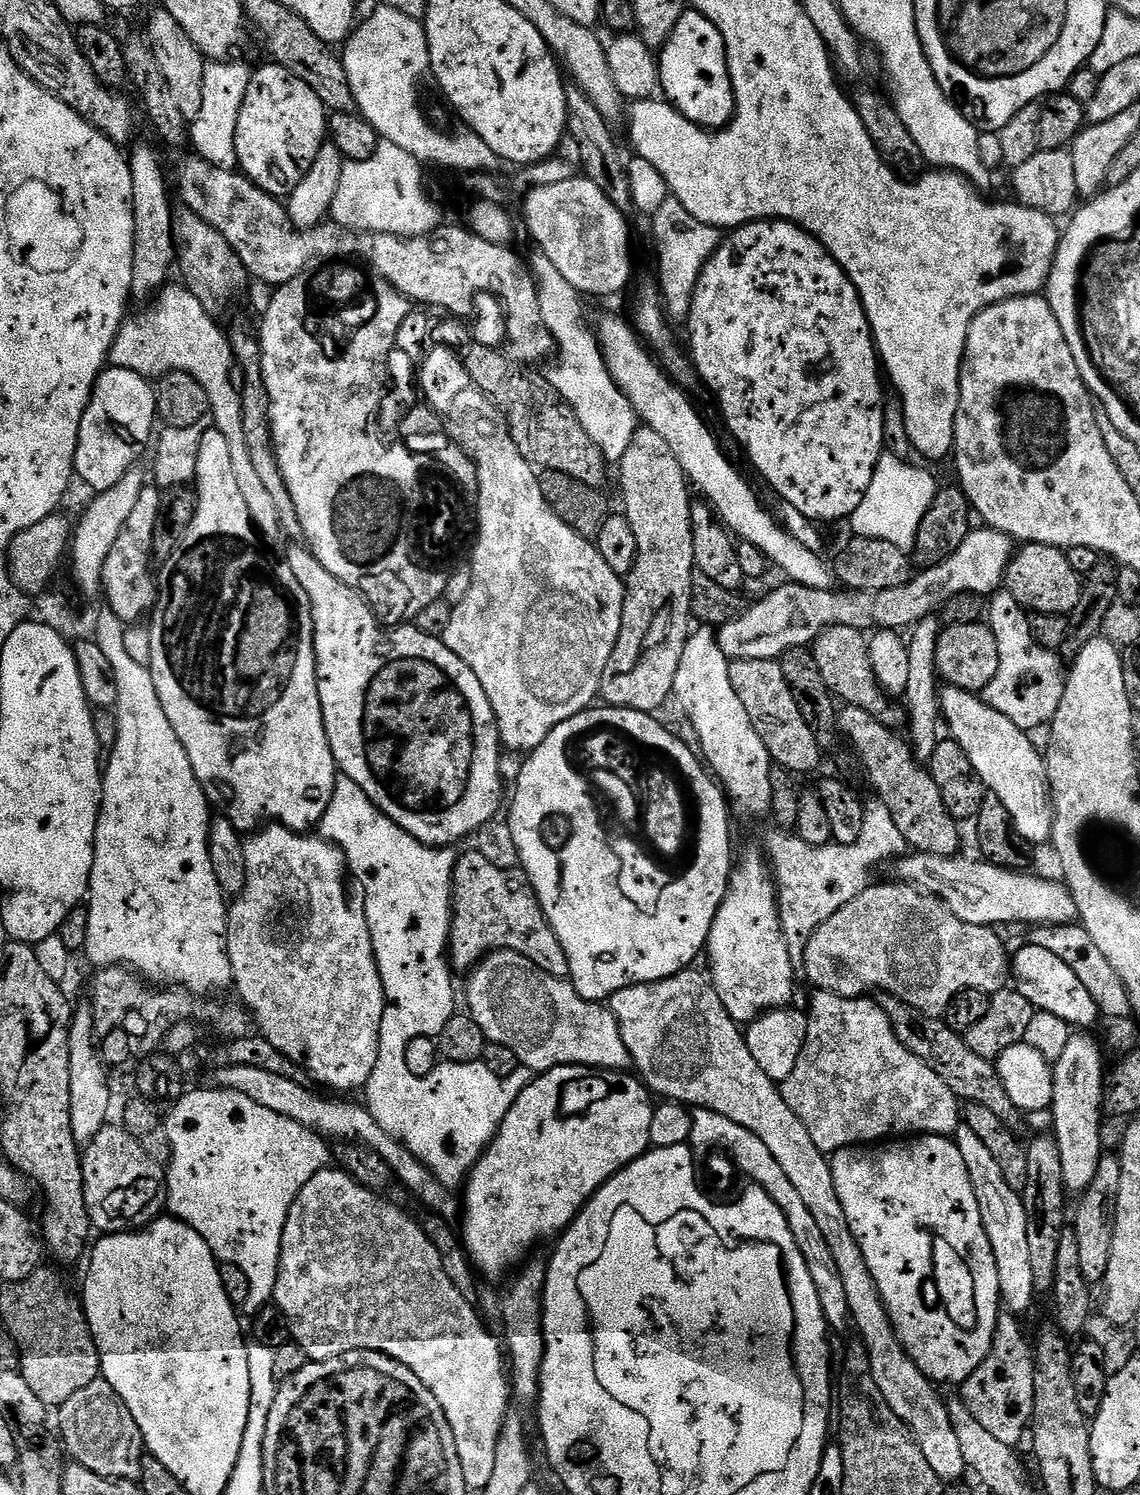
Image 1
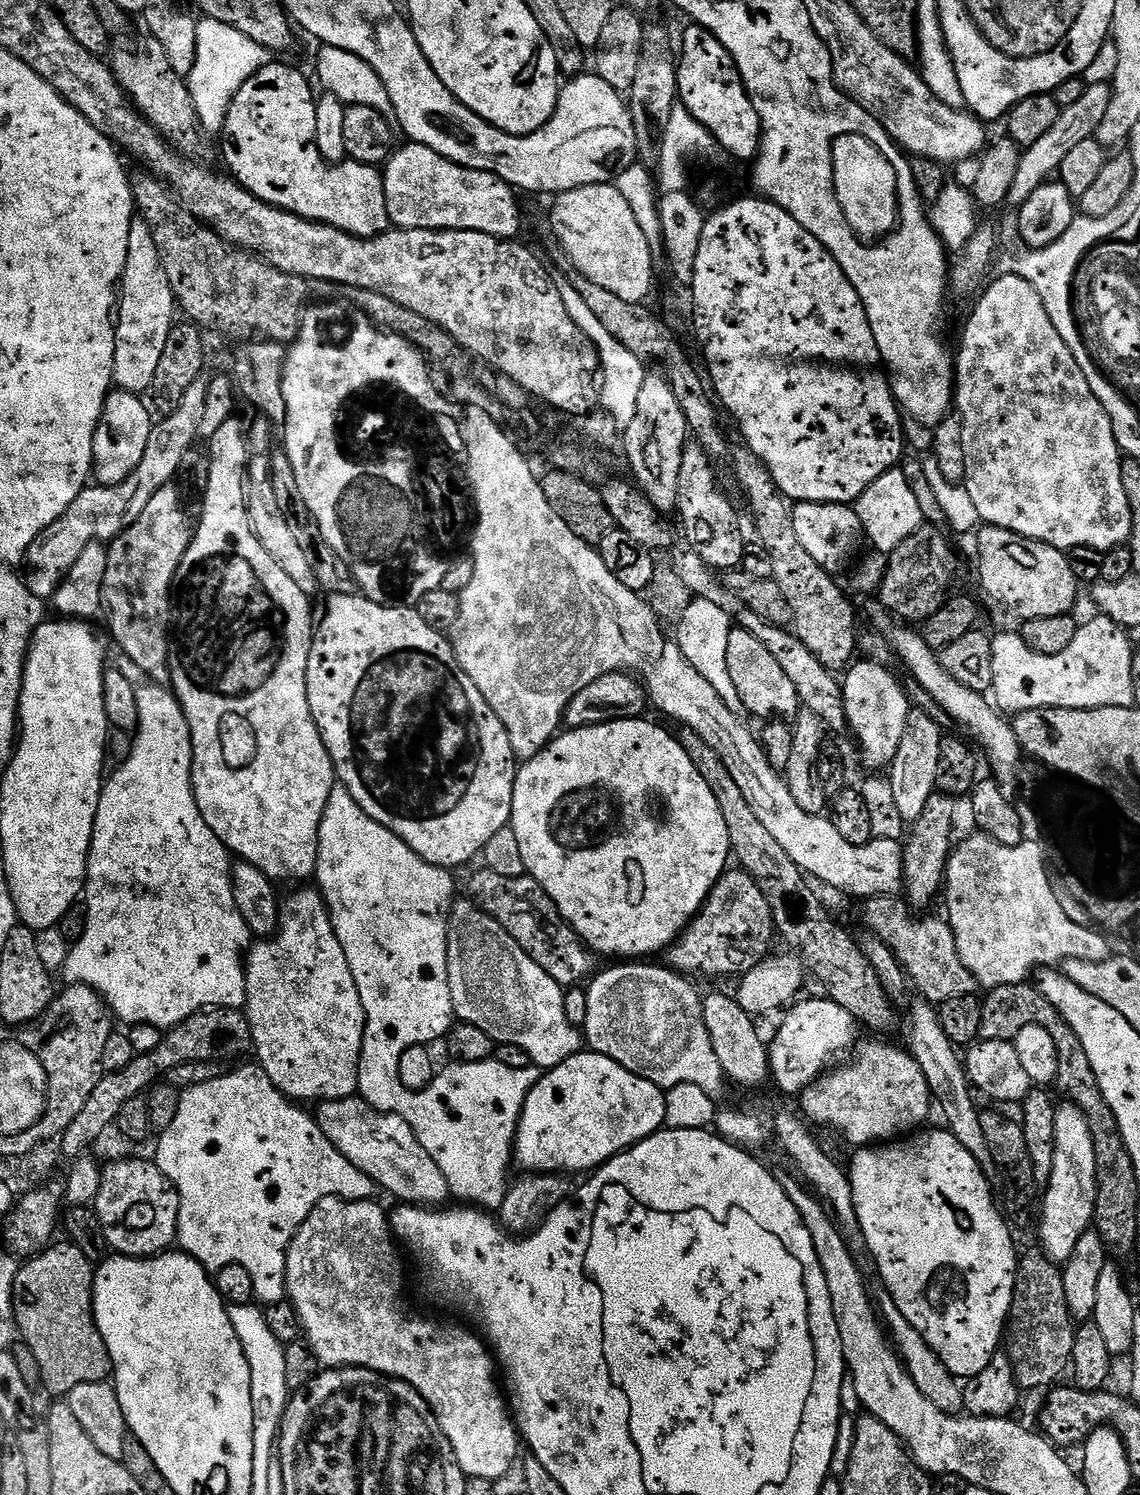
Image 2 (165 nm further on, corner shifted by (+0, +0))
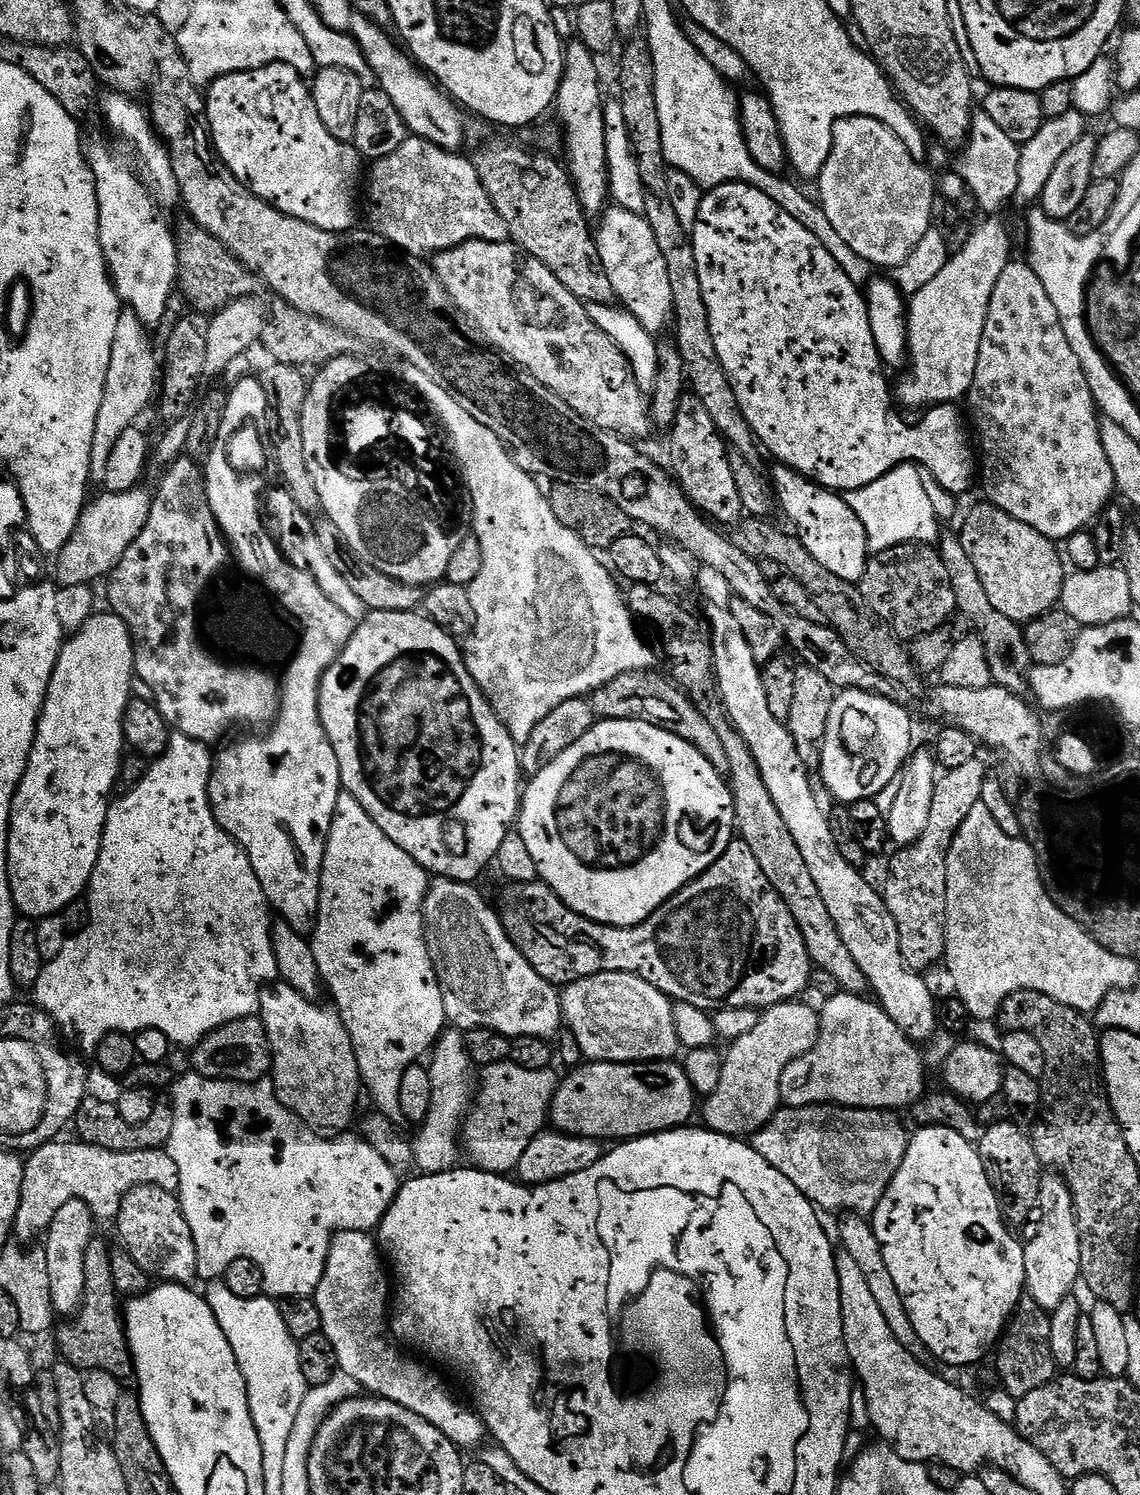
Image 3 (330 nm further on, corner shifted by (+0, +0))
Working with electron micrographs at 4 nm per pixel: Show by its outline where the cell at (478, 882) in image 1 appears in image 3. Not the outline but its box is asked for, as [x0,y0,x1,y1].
[498,838,814,1014]

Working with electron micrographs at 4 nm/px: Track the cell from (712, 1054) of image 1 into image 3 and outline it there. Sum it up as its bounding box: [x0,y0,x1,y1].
[562,972,682,1064]

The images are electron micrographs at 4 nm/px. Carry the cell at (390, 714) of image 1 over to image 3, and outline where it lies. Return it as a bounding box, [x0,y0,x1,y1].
[320,611,522,882]

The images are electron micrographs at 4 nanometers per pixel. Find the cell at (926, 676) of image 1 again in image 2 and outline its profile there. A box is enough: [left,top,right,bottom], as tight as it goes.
[888,708,943,824]

